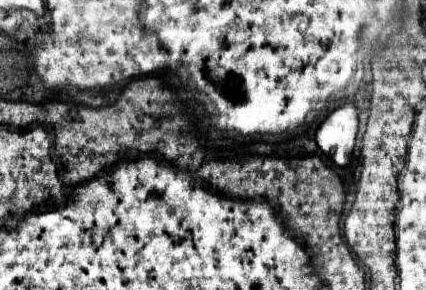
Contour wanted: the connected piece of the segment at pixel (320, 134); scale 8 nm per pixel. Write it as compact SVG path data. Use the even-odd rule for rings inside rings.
M355 104L335 108L317 128L315 142L337 166L347 166L359 130L359 110Z

